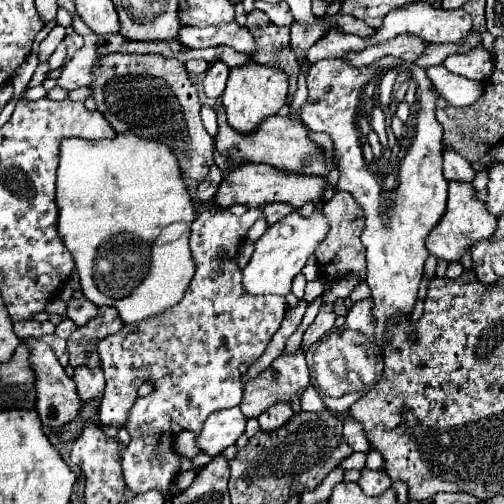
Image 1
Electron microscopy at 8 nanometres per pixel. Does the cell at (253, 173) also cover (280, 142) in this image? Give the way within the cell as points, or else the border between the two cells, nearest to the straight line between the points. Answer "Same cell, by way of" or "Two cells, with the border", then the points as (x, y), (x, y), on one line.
Two cells, with the border (238, 163), (255, 162), (267, 164), (273, 169), (283, 170), (284, 172), (326, 177)

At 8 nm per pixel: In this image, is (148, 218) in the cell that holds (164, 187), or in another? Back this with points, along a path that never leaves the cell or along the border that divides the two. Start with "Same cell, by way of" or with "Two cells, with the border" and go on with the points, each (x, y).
Same cell, by way of (145, 199)

